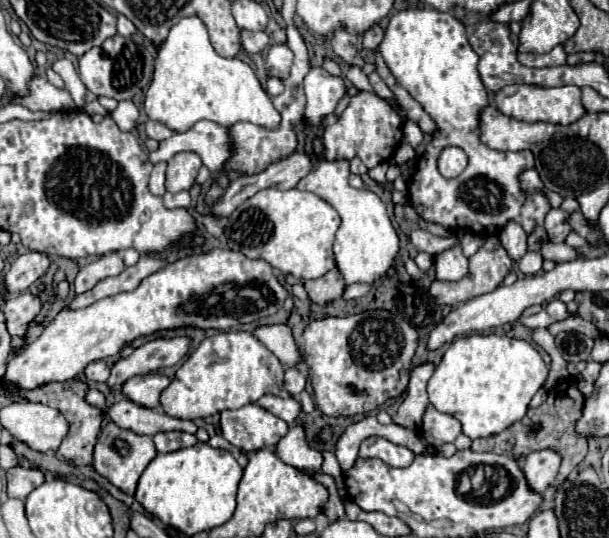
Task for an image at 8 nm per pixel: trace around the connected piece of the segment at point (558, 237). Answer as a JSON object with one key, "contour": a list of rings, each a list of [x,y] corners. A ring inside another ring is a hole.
{"contour":[[[550,209],[544,221],[544,227],[548,231],[548,239],[552,243],[564,243],[568,233],[572,231],[568,225],[568,213],[562,209]]]}

